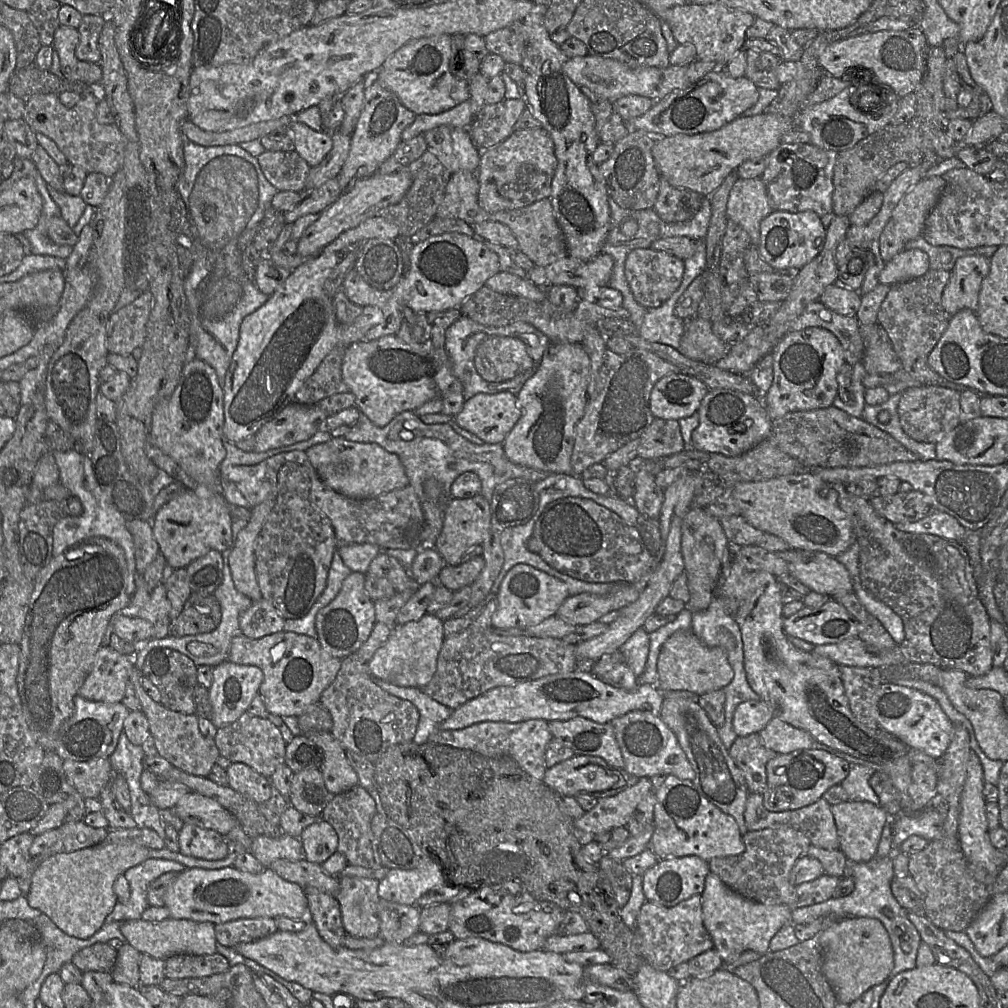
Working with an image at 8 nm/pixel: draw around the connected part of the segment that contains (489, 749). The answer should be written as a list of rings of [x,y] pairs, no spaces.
[[[532,719],[518,723],[488,721],[463,729],[438,730],[430,736],[429,742],[471,750],[486,757],[511,758],[533,778],[543,781],[547,770],[545,754],[552,739],[548,722],[543,719]]]

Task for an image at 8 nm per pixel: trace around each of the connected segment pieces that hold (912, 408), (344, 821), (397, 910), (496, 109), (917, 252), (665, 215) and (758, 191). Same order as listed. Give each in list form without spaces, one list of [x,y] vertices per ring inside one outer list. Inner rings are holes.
[[[919,386],[906,389],[898,404],[902,430],[912,439],[937,443],[960,424],[960,392],[941,386]]]
[[[360,785],[338,795],[329,802],[321,814],[338,836],[337,851],[342,853],[348,864],[378,869],[382,866],[371,830],[371,821],[377,813],[376,803],[367,790]]]
[[[380,898],[378,903],[380,920],[379,935],[385,943],[403,944],[412,935],[419,932],[420,909],[390,902]]]
[[[522,98],[485,104],[466,128],[474,146],[482,152],[506,140],[526,107]]]
[[[904,249],[887,262],[879,275],[881,284],[895,285],[924,275],[929,256],[920,249]]]
[[[661,178],[653,209],[664,222],[684,222],[696,215],[702,206],[704,197],[698,192],[674,187],[665,178]]]
[[[739,178],[736,181],[730,192],[727,215],[728,219],[745,229],[752,245],[758,246],[761,221],[772,211],[767,188],[761,178]]]

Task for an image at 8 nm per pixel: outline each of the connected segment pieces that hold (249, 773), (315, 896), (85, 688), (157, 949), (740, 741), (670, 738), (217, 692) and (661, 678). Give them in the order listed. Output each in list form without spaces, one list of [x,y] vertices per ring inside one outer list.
[[[233,762],[226,769],[228,784],[232,789],[256,803],[268,800],[271,796],[270,778],[258,773],[250,766]]]
[[[306,887],[308,915],[319,935],[332,948],[344,946],[346,931],[342,923],[340,905],[335,896],[314,887]]]
[[[104,644],[95,654],[78,694],[91,701],[121,702],[133,667],[132,658]]]
[[[167,918],[162,921],[144,919],[121,921],[121,932],[128,943],[141,954],[157,959],[166,959],[177,954],[211,955],[216,952],[215,924],[188,919]]]
[[[759,733],[737,737],[728,752],[741,770],[748,792],[763,795],[767,784],[766,764],[777,754],[764,746]]]
[[[634,710],[615,718],[611,724],[624,759],[624,769],[629,774],[649,779],[664,779],[668,775],[681,780],[695,779],[695,772],[676,736],[660,716],[654,716],[649,711]]]
[[[228,660],[216,665],[208,689],[213,708],[212,723],[222,728],[236,721],[247,711],[263,678],[263,671],[254,665],[236,664]]]
[[[691,629],[676,631],[663,643],[658,657],[657,672],[658,682],[655,686],[661,692],[688,691],[697,696],[723,689],[734,676],[726,652],[721,647],[705,645]]]

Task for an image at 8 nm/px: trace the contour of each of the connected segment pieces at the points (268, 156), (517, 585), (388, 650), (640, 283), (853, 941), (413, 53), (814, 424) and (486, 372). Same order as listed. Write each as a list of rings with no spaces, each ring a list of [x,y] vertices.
[[[265,150],[257,159],[264,176],[278,192],[305,190],[310,166],[295,151]]]
[[[517,564],[507,572],[496,594],[498,605],[492,615],[492,625],[495,629],[537,625],[555,616],[568,597],[568,587],[563,581],[528,564]]]
[[[426,613],[417,621],[395,625],[387,641],[367,663],[372,677],[401,687],[426,686],[437,669],[438,656],[445,638],[443,622],[435,615]]]
[[[637,248],[628,253],[625,277],[635,300],[645,308],[657,308],[666,302],[682,283],[684,260],[663,251]]]
[[[845,917],[821,932],[822,972],[831,985],[837,1002],[851,1004],[867,990],[881,984],[894,968],[894,952],[889,934],[874,918]]]
[[[441,34],[413,40],[390,55],[373,77],[384,88],[393,92],[401,104],[416,115],[445,112],[470,98],[468,82],[455,77],[449,69],[451,39],[451,35]]]
[[[834,405],[809,411],[796,411],[772,421],[768,439],[782,452],[797,459],[806,468],[873,467],[899,461],[919,460],[888,433],[849,415]]]
[[[465,315],[447,328],[444,348],[452,362],[452,373],[462,383],[467,396],[501,391],[517,395],[537,369],[520,338],[500,336],[496,327],[482,325]]]

